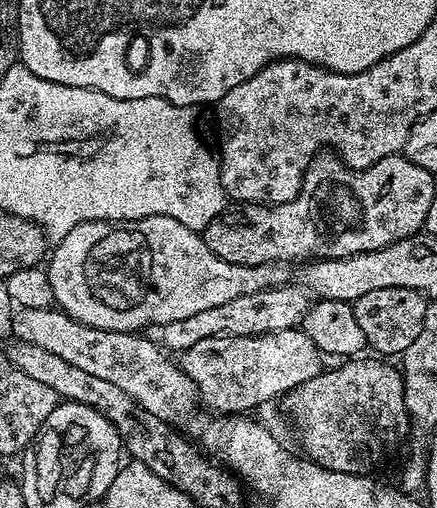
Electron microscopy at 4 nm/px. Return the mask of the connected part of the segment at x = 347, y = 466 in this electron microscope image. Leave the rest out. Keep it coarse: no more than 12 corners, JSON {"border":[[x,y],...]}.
{"border":[[353,357],[284,396],[304,454],[369,475],[411,431],[392,362]]}

